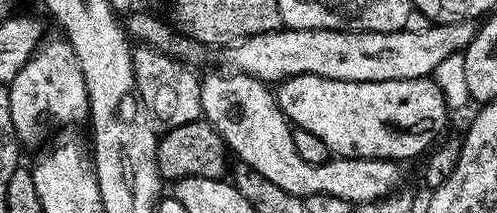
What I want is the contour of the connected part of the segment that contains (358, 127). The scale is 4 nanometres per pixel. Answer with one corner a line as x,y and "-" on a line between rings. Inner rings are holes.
294,76
278,85
277,99
279,108
295,128
317,134
336,157
349,160
404,162
414,156
422,157
436,143
435,135
446,126
449,115
441,90
434,79
425,76
401,78
397,82
341,82
320,76

